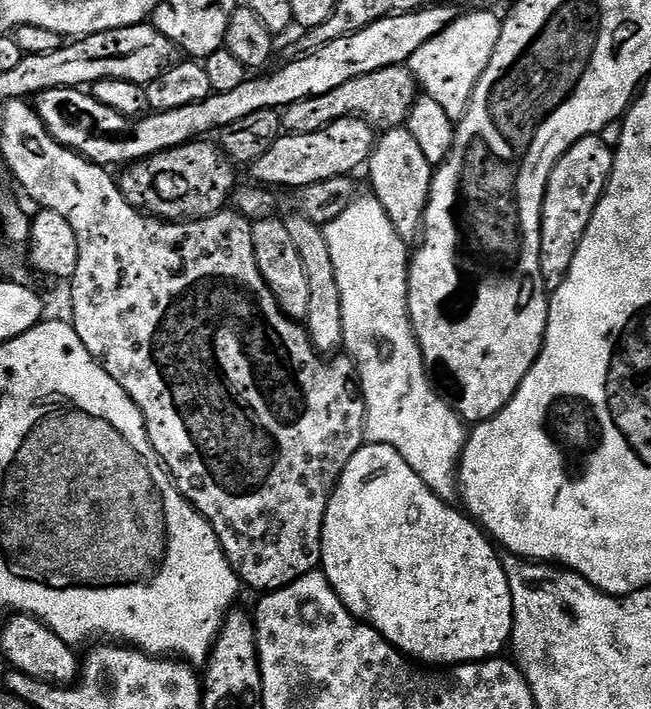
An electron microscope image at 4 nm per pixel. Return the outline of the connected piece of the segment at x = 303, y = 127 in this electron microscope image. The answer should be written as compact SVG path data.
M403 64L398 66L386 66L386 70L374 70L374 74L362 74L362 78L350 78L342 86L330 90L330 94L318 94L314 98L302 98L302 102L294 102L282 109L282 128L285 133L297 136L298 134L310 134L322 130L333 124L335 120L341 120L347 116L359 116L369 124L380 130L401 127L407 121L410 110L414 106L418 95L418 85L415 74Z

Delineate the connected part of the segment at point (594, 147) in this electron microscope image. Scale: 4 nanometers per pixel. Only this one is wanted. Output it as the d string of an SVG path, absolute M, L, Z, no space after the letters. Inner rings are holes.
M599 135L587 136L578 141L569 152L554 166L554 170L548 179L546 194L542 202L542 222L540 223L540 269L544 279L545 289L549 293L556 292L558 286L566 278L570 270L570 262L574 262L574 254L586 234L586 226L590 226L590 218L598 206L598 202L604 196L608 185L608 179L612 173L613 149Z

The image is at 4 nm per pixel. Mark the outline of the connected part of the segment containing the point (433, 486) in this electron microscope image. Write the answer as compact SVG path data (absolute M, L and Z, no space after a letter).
M357 195L352 204L346 206L346 210L342 210L342 214L338 214L338 218L334 218L334 222L323 225L324 237L330 246L330 262L334 262L334 278L338 278L338 294L342 298L343 347L346 349L347 355L351 356L352 361L356 363L356 374L360 381L360 391L364 394L364 405L366 406L364 434L373 444L385 444L394 450L398 450L398 454L402 454L402 458L406 458L406 462L410 462L414 474L418 474L418 478L422 478L422 482L426 482L426 486L430 486L430 490L434 490L434 494L438 494L444 500L452 502L458 496L460 456L464 453L464 443L468 440L469 429L466 427L465 421L461 420L460 415L456 413L455 407L434 387L434 380L430 375L430 369L424 363L424 355L418 346L416 335L412 329L412 318L408 314L409 245L400 237L398 230L394 230L390 218L386 214L386 210L382 210L382 206L377 202L375 195L367 195Z

